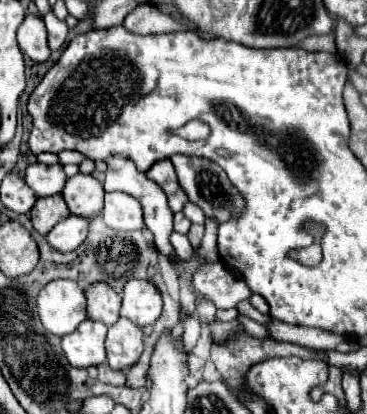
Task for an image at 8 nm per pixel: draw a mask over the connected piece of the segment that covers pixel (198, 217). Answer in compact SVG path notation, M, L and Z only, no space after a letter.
M188 202L188 204L186 204L186 208L184 208L182 212L186 214L186 218L188 218L192 224L204 224L204 220L206 220L204 212L202 212L196 204L192 204L192 202Z

